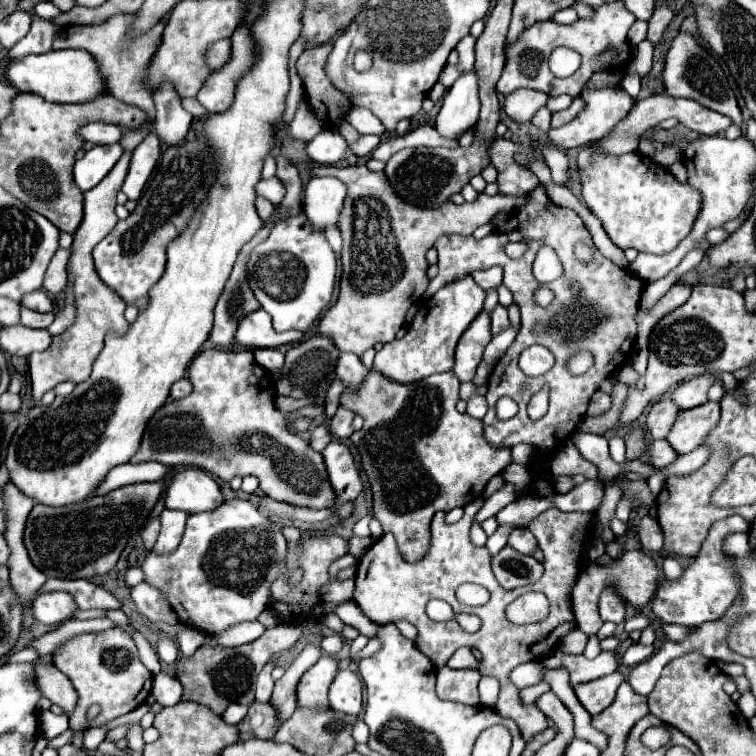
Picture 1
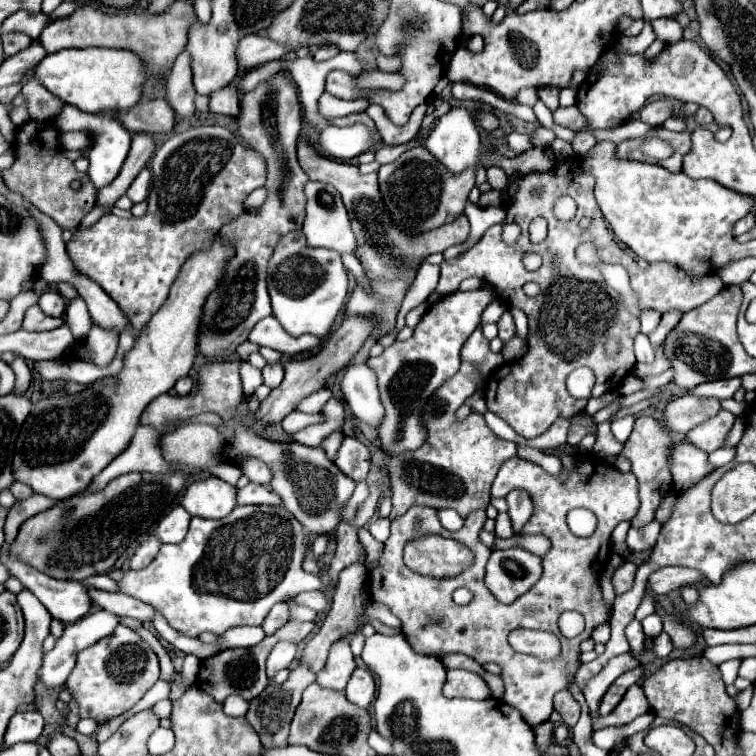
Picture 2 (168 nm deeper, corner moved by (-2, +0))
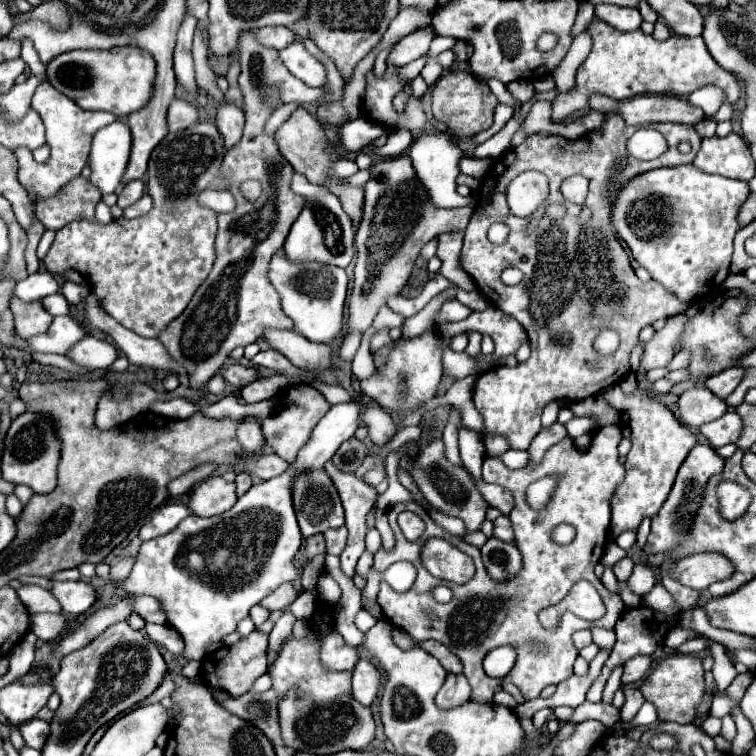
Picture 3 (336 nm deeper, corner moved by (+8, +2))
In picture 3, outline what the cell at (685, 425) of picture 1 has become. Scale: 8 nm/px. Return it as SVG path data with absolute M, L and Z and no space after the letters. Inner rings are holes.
M726 412L718 420L702 424L698 428L698 432L712 448L720 448L724 444L730 444L730 442L738 440L738 436L742 432L742 420L736 412Z

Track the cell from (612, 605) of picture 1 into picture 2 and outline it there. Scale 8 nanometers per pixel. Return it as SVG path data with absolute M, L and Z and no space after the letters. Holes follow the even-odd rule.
M624 560L624 564L620 564L616 568L616 572L612 576L612 584L614 584L616 594L624 594L624 592L628 592L632 588L636 570L638 570L638 566L632 560Z

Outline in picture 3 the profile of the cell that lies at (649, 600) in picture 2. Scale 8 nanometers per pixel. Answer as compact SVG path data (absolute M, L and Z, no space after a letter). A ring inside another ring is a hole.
M638 564L638 566L634 566L634 572L632 572L632 576L628 578L628 588L636 594L636 596L646 596L652 588L654 588L654 584L658 582L658 578L656 578L656 572L654 572L654 568L646 568L644 564Z

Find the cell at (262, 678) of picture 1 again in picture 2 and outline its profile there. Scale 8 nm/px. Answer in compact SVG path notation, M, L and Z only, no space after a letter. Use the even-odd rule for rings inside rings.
M278 642L268 656L268 678L272 680L274 674L282 668L288 668L296 658L296 644L294 642Z

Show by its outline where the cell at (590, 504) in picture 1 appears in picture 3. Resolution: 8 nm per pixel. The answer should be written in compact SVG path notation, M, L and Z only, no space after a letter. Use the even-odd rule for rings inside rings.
M460 426L460 458L464 468L480 482L482 474L482 462L484 462L484 444L478 432L468 430L466 426Z

